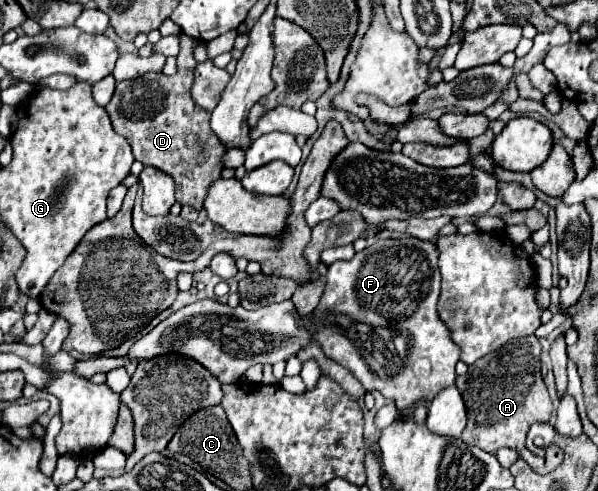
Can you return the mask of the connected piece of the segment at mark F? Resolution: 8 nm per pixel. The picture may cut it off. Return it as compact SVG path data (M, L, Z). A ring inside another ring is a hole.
M419 238L377 240L351 260L339 260L329 266L321 302L307 320L295 316L295 308L285 310L285 306L295 306L291 300L259 310L245 310L243 306L231 308L219 300L199 298L137 340L129 350L129 358L139 360L177 352L201 362L219 382L231 384L257 362L285 362L291 354L317 342L325 356L351 370L367 392L379 390L403 410L419 398L433 400L441 390L455 384L459 346L451 342L451 330L443 326L437 314L439 282L439 250L435 242ZM343 316L353 322L345 332ZM355 324L389 326L397 328L399 334L409 334L407 352L401 356L401 370L371 368L369 360L365 360L365 354L359 350L361 342L357 342Z

